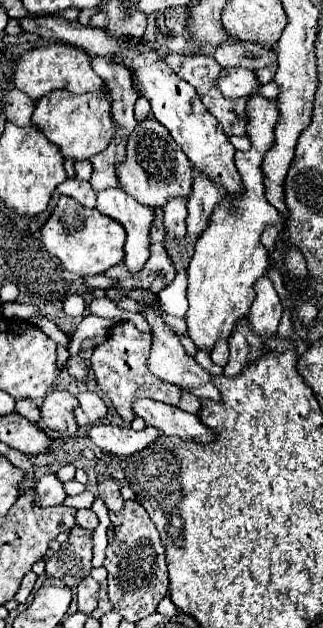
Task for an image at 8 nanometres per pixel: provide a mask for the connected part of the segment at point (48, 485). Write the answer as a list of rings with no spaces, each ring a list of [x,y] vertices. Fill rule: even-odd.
[[[56,473],[40,477],[40,481],[36,483],[36,503],[40,503],[42,507],[60,505],[64,499],[66,499],[64,483],[58,479]]]

